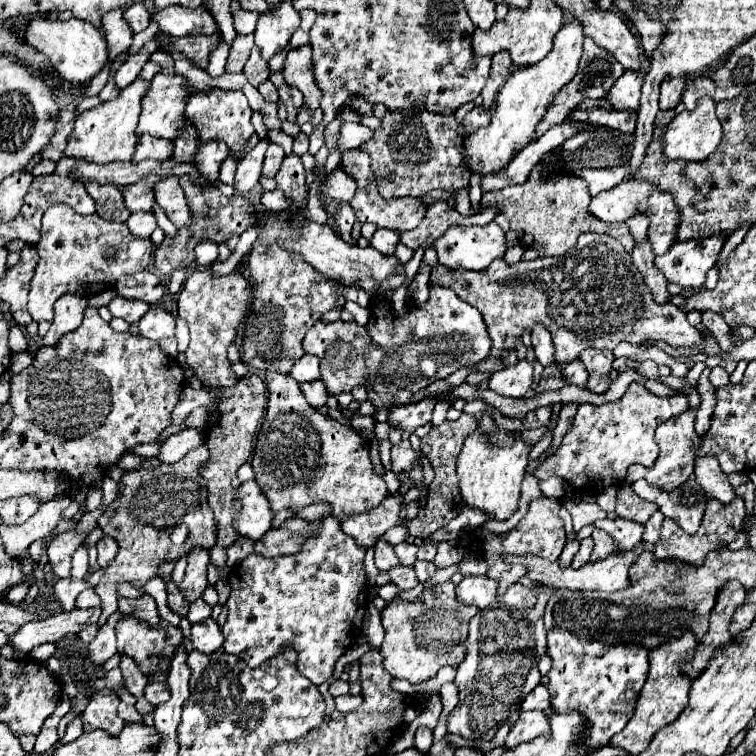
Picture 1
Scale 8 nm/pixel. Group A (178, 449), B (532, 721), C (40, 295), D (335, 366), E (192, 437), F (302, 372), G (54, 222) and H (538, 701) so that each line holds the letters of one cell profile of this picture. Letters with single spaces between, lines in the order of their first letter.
A E
B
C G
D
F
H

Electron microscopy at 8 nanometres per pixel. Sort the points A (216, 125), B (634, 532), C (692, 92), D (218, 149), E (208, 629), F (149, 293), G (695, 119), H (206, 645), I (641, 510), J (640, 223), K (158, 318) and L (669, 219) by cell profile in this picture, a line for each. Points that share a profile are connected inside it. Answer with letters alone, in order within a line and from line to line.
A
B
C
D
E H
F
G
I
J
K
L

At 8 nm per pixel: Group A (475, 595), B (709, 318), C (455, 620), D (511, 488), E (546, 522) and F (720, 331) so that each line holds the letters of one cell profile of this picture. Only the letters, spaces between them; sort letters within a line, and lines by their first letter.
A
B F
C
D
E

